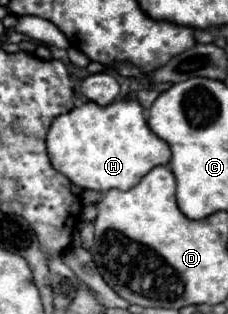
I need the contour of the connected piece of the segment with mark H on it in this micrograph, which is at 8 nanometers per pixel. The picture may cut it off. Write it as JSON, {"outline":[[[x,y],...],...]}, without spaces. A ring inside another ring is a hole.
{"outline":[[[115,100],[107,106],[85,102],[57,116],[47,134],[47,152],[51,164],[75,186],[97,192],[133,188],[151,168],[171,160],[169,144],[151,132],[137,100]]]}

